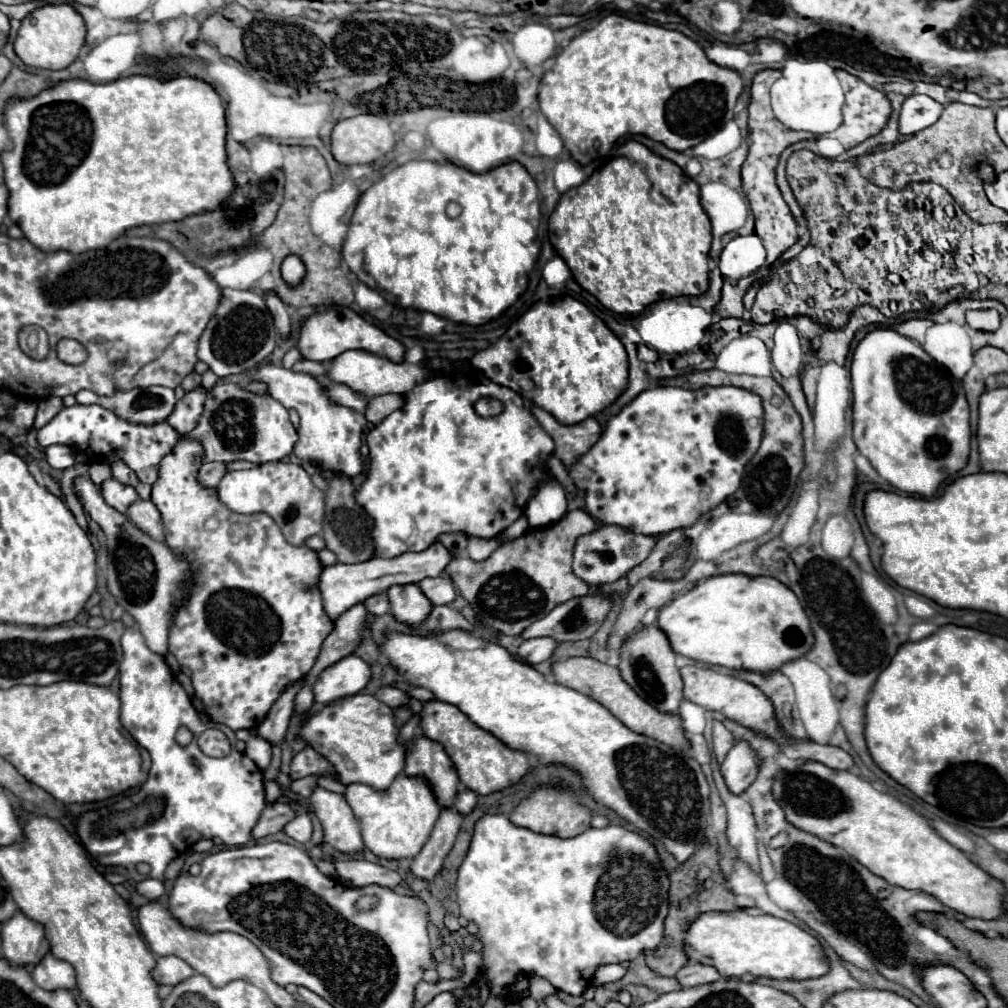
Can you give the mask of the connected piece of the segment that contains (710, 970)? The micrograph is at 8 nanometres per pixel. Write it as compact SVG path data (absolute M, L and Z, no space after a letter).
M687 962L679 972L677 972L677 980L681 982L681 986L699 986L699 984L709 984L719 980L721 974L717 972L715 966L707 966L701 962Z

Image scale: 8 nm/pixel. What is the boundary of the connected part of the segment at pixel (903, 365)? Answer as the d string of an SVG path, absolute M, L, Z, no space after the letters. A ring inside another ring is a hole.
M877 328L871 330L855 348L853 352L853 362L850 367L851 384L853 392L852 403L852 422L853 422L853 440L863 456L871 462L871 466L897 490L907 492L907 494L923 494L923 496L931 496L937 492L939 484L943 480L947 480L949 476L953 476L955 472L959 472L965 464L967 464L967 456L969 456L969 440L971 440L971 430L969 430L969 406L967 406L967 398L963 392L963 386L959 380L955 380L947 368L943 368L941 364L937 364L933 358L929 358L929 354L925 354L923 346L917 340L911 340L907 336L901 336L895 330L887 330L887 328Z

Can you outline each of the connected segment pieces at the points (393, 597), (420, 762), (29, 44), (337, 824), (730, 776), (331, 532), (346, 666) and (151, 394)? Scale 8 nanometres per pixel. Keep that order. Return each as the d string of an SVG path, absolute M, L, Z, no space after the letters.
M417 584L395 585L387 590L393 614L399 622L409 626L419 626L431 612L431 602Z
M427 736L411 740L411 744L407 744L405 774L425 776L433 788L437 802L443 808L453 804L459 788L459 776L451 758L447 756L445 748L439 742Z
M45 4L35 8L21 20L21 28L15 40L17 56L33 68L61 70L77 60L85 44L85 22L83 16L71 4Z
M317 786L309 796L309 800L315 810L315 816L323 826L327 844L331 844L335 850L345 854L355 854L363 850L359 824L343 794L329 792Z
M737 740L721 764L721 772L729 790L741 794L757 778L759 764L761 762L751 744L747 740Z
M335 476L329 482L327 490L327 506L325 506L325 522L323 522L323 538L327 542L327 548L337 554L339 562L343 564L357 564L371 560L375 556L375 546L371 538L373 520L367 516L367 512L357 504L355 500L355 484L349 476Z
M349 654L327 666L313 684L315 702L329 704L337 698L359 694L371 678L371 666L357 654Z
M149 386L149 388L133 388L133 390L117 390L113 396L99 396L99 398L93 398L93 392L91 390L81 390L77 394L77 402L81 404L93 404L97 402L99 406L111 410L117 414L117 418L125 420L125 422L131 422L131 424L143 424L143 426L153 426L153 424L159 424L159 422L165 422L175 404L177 404L177 398L175 398L175 390L173 388L167 388L167 386Z

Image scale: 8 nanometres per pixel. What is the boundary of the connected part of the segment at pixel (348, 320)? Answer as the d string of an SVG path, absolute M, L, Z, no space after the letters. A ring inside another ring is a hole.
M333 306L331 310L315 312L313 316L309 316L301 328L297 348L303 358L315 360L315 362L329 362L345 350L367 350L371 354L389 358L391 362L405 360L405 346L399 340L387 336L381 328L377 328L375 324L369 324L357 312L353 312L351 308L345 308L345 306Z

